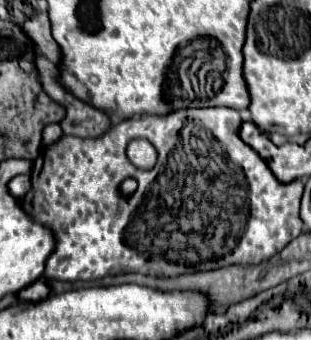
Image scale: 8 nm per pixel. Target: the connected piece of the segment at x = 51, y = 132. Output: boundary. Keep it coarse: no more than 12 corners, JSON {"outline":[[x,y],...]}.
{"outline":[[60,123],[44,127],[42,147],[62,137]]}

